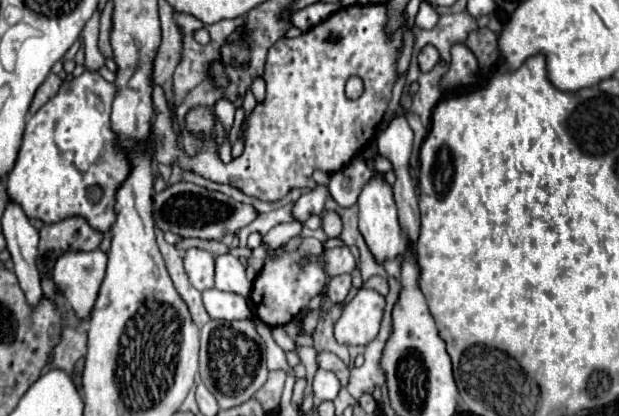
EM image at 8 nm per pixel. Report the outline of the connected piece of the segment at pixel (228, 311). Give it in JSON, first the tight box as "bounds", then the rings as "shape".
{"bounds":[203,289,251,321],"shape":[[[207,289],[203,291],[203,303],[211,319],[223,319],[223,321],[233,321],[233,319],[249,319],[251,309],[245,297],[219,291],[219,289]]]}

